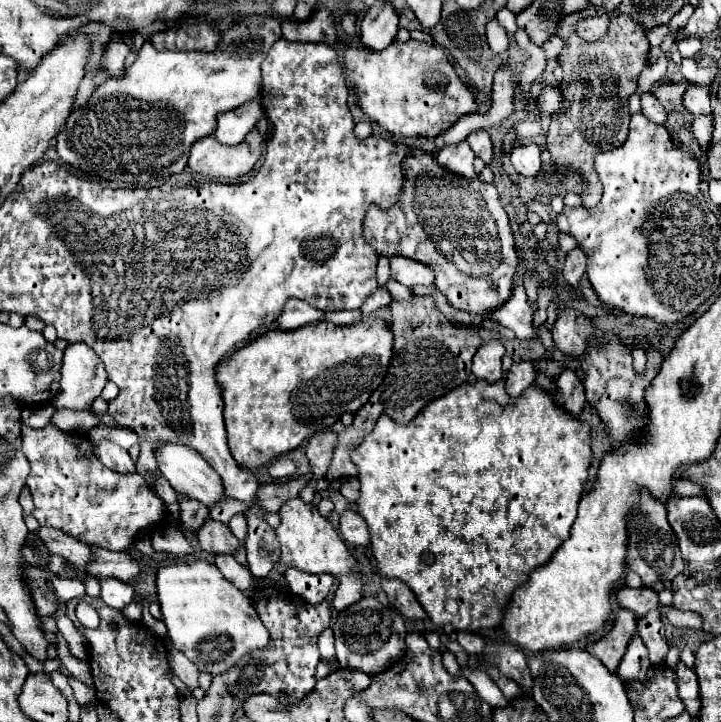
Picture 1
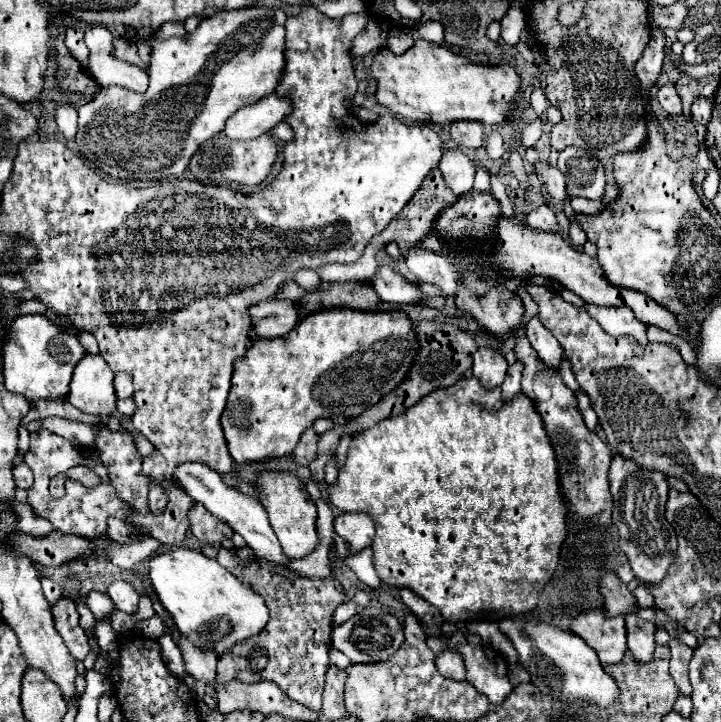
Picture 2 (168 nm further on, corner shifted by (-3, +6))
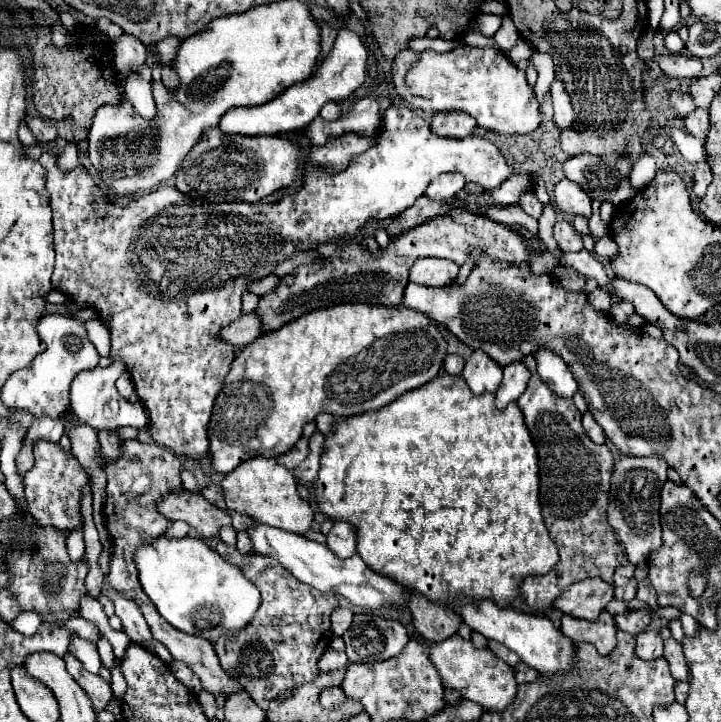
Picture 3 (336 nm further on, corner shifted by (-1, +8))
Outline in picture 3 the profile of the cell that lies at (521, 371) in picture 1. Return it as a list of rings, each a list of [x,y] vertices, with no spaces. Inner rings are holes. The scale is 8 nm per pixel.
[[[512,363],[504,369],[504,379],[502,385],[496,393],[496,407],[504,409],[508,403],[518,401],[518,397],[524,393],[528,379],[530,379],[530,371],[524,363]]]

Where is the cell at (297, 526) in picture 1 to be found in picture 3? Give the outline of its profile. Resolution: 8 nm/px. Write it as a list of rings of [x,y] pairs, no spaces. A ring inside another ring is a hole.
[[[258,457],[248,459],[242,463],[242,467],[234,469],[230,475],[226,475],[220,483],[226,499],[226,509],[238,511],[244,515],[250,515],[258,523],[264,523],[268,527],[276,527],[290,533],[306,533],[314,521],[314,511],[310,509],[308,501],[300,499],[296,491],[296,481],[292,471],[278,465],[274,459]]]

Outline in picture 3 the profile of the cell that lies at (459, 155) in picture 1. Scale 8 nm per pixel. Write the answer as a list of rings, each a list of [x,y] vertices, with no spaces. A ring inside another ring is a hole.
[[[440,175],[428,185],[424,195],[434,201],[446,201],[446,199],[452,199],[464,185],[466,181],[462,179],[462,175]]]

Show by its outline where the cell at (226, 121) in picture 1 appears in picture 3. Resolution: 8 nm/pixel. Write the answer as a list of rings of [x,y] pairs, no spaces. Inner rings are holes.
[[[344,27],[344,29],[340,29],[332,51],[326,55],[324,63],[318,67],[318,73],[314,73],[308,81],[292,85],[290,89],[286,89],[282,95],[272,99],[270,103],[264,103],[258,107],[242,107],[242,109],[226,111],[226,115],[222,115],[218,127],[224,133],[240,133],[240,135],[250,135],[250,137],[252,135],[284,135],[284,133],[298,131],[318,117],[324,103],[344,101],[364,83],[366,61],[368,61],[366,45],[354,31]]]

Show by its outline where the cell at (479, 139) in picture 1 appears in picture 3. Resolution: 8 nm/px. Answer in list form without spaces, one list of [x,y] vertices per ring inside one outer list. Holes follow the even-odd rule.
[[[448,111],[448,113],[434,113],[430,121],[430,131],[440,137],[466,137],[472,135],[476,129],[474,119],[462,111]]]

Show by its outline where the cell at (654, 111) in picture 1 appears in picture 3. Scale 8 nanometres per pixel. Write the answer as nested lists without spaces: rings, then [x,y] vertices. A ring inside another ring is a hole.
[[[672,93],[670,95],[670,105],[674,107],[674,113],[678,113],[682,117],[690,115],[696,109],[696,105],[694,105],[694,101],[688,93]]]

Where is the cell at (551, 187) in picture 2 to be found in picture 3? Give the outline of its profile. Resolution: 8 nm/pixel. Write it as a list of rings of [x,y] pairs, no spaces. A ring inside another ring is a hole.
[[[562,179],[554,187],[554,203],[564,213],[570,213],[570,215],[582,215],[586,219],[590,219],[590,215],[592,215],[592,199],[590,199],[590,195],[586,195],[570,179]]]

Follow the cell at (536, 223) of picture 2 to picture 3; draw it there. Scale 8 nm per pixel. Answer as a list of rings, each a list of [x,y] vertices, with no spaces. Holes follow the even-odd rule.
[[[558,221],[554,225],[554,239],[558,241],[558,245],[560,245],[560,249],[564,253],[566,251],[582,251],[584,249],[582,235],[568,221]]]

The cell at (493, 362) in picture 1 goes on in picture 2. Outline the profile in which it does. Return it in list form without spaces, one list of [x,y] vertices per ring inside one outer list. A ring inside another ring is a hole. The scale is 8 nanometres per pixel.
[[[480,347],[474,353],[472,371],[474,371],[474,377],[478,377],[484,387],[492,389],[496,385],[502,385],[502,381],[506,377],[506,369],[508,369],[508,363],[498,349]]]

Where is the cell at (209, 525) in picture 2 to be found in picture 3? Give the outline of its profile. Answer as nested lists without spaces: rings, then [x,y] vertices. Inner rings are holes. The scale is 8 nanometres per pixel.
[[[170,491],[170,495],[166,493],[156,505],[158,511],[166,515],[166,519],[186,521],[204,539],[216,537],[220,527],[232,523],[228,511],[210,503],[200,491]]]

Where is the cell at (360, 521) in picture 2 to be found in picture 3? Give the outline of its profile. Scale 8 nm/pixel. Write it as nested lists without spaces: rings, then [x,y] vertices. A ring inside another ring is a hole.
[[[334,523],[330,533],[326,535],[326,547],[338,557],[338,559],[348,559],[352,557],[354,551],[354,527],[350,523]]]

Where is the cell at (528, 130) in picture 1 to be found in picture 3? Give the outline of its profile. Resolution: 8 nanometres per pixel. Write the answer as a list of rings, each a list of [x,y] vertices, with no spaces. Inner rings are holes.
[[[554,79],[550,85],[550,95],[552,95],[552,103],[554,103],[554,121],[558,125],[558,129],[574,129],[576,123],[576,113],[572,109],[570,97],[564,91],[564,85],[560,79]]]

